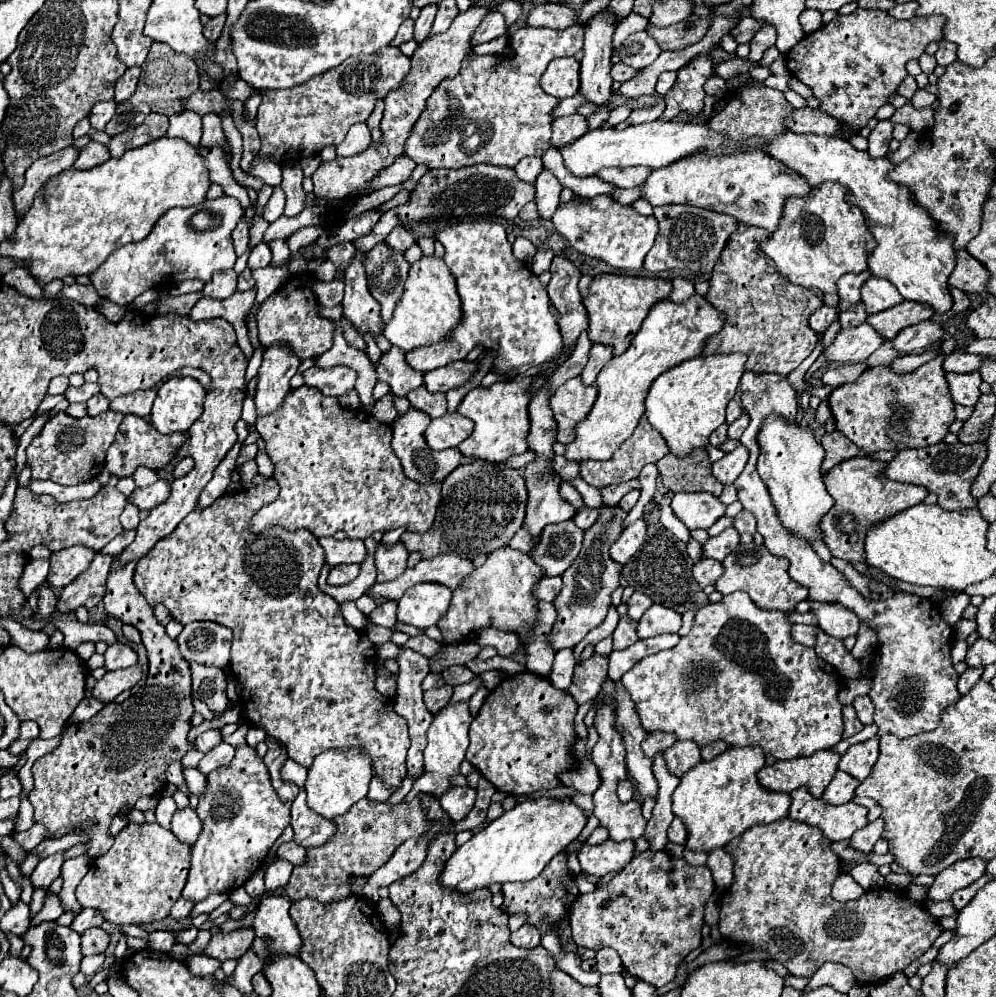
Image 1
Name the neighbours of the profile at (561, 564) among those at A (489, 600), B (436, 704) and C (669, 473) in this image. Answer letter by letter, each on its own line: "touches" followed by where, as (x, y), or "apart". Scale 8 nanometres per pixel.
A: touches (536, 564)
B: apart
C: apart

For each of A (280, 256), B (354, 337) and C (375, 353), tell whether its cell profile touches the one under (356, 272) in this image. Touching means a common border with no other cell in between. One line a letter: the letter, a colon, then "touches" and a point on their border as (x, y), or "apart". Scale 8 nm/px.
A: apart
B: touches (352, 324)
C: touches (369, 333)

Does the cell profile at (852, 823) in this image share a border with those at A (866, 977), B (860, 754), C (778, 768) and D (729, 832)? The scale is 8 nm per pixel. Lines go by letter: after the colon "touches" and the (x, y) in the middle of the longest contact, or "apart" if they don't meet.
A: touches (811, 825)
B: apart
C: touches (807, 791)
D: touches (790, 804)

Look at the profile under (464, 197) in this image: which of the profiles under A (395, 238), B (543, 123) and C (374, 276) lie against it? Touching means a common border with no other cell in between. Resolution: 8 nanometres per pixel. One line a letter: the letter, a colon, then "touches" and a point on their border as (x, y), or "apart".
A: touches (396, 227)
B: touches (472, 165)
C: touches (376, 245)

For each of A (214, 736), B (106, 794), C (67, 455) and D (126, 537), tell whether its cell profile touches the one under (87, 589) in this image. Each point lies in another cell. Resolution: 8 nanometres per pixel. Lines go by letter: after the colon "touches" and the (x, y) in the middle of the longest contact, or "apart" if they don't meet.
A: apart
B: touches (106, 579)
C: apart
D: touches (107, 553)

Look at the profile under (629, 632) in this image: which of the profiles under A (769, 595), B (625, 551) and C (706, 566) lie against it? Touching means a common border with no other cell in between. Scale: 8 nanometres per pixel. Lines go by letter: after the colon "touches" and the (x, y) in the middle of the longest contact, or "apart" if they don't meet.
A: apart
B: apart
C: apart

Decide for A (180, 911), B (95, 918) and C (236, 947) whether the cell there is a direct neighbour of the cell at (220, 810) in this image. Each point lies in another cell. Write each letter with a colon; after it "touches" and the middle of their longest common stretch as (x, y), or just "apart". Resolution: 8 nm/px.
A: touches (188, 900)
B: apart
C: apart

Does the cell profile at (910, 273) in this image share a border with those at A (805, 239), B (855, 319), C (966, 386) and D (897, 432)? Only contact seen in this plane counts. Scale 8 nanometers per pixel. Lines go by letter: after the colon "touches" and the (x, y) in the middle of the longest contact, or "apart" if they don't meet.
A: touches (848, 202)
B: apart
C: apart
D: apart

